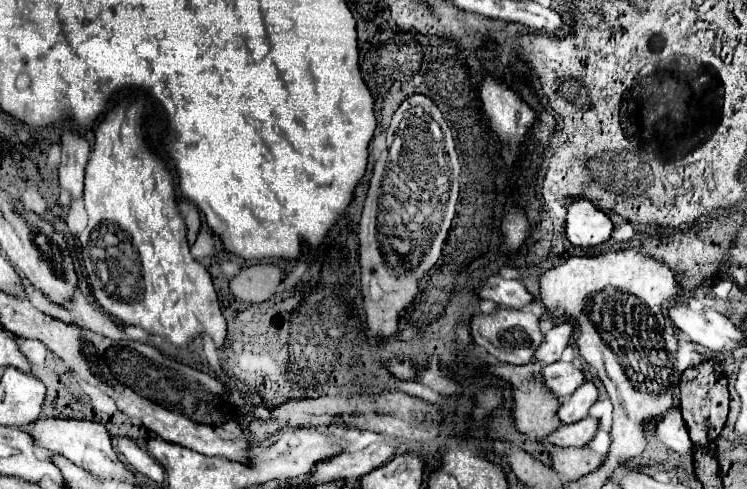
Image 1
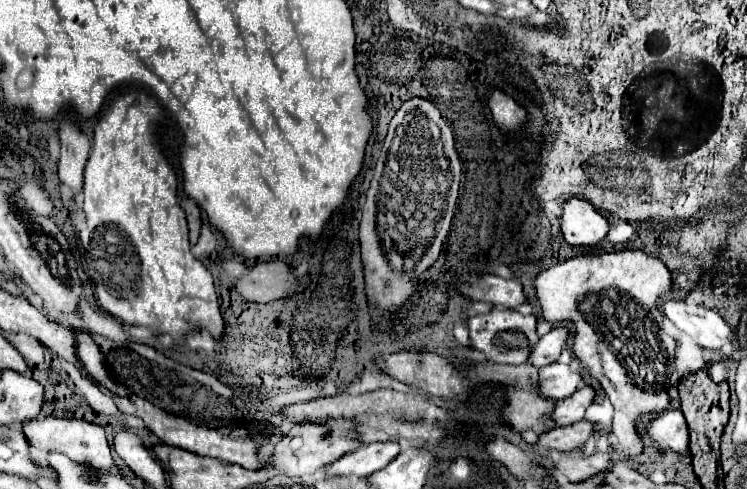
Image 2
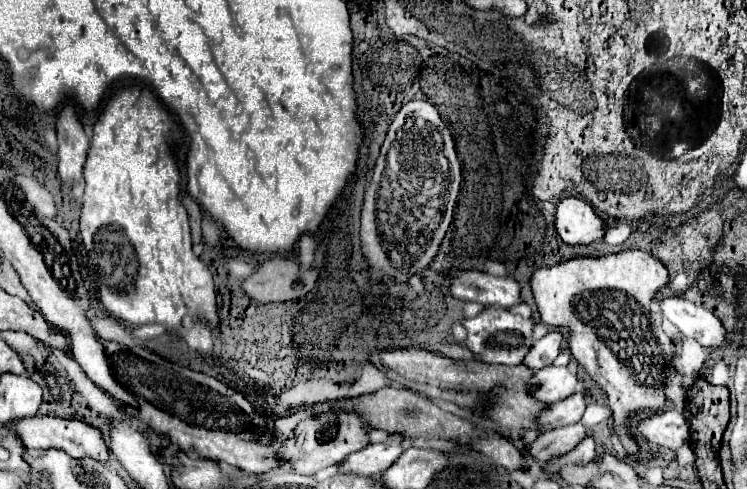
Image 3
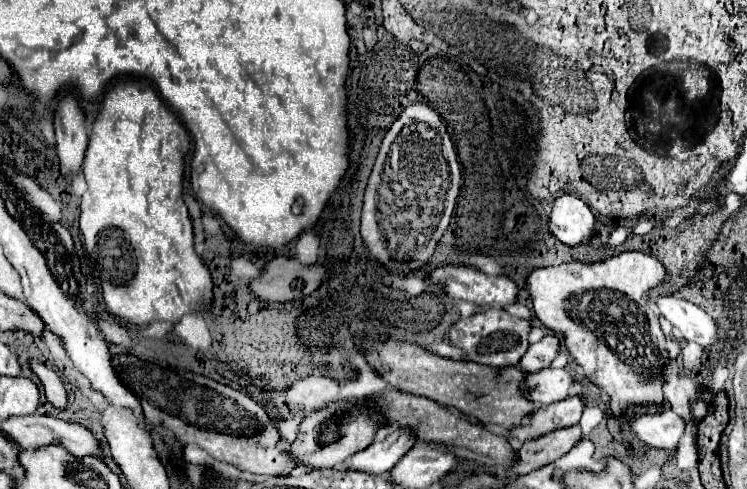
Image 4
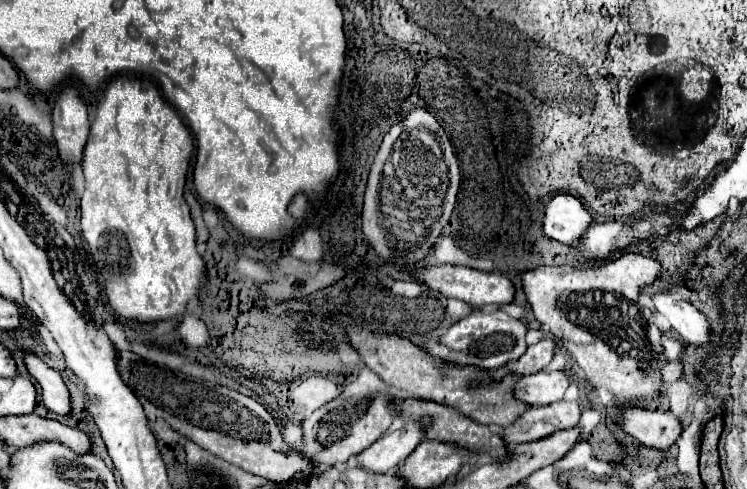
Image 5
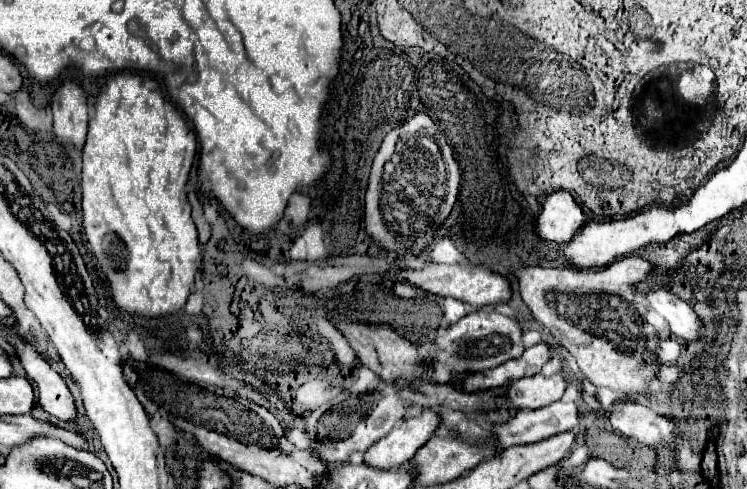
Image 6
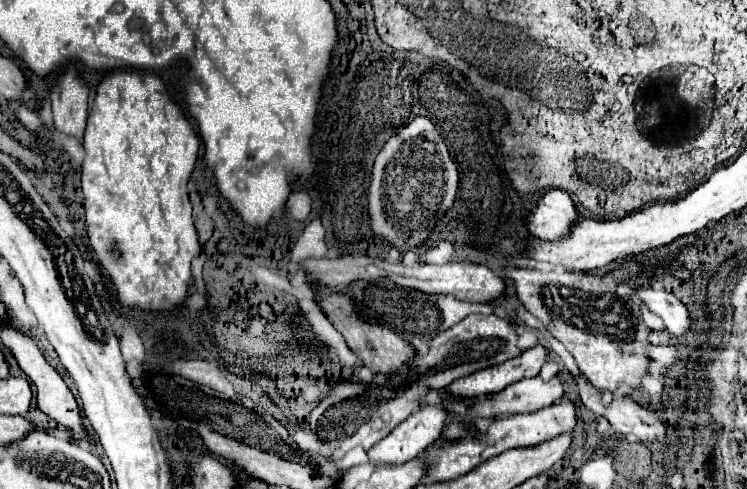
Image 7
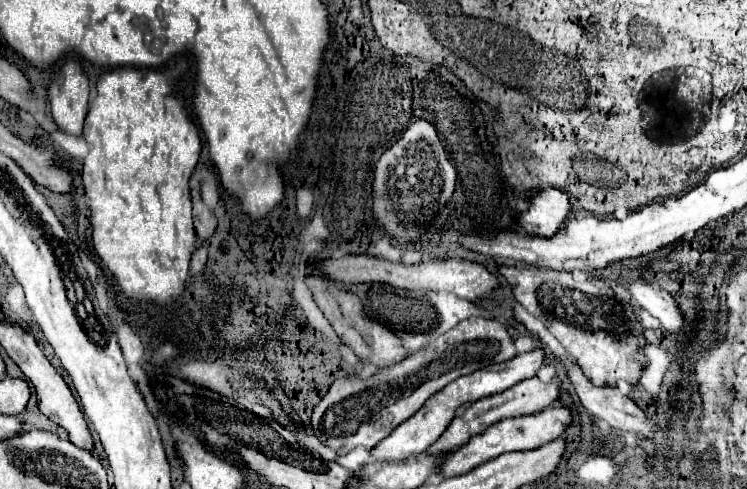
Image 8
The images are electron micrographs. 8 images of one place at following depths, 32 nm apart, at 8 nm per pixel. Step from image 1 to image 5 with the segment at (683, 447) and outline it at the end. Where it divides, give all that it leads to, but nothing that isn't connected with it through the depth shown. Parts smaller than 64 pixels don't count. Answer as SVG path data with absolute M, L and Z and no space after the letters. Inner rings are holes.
M622 404L612 422L644 446L670 448L682 434L680 420L672 412L652 412L642 406Z

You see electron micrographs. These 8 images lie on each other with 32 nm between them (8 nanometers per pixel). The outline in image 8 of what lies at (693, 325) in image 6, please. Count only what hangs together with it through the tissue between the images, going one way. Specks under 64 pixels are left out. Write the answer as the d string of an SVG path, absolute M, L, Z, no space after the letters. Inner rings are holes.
M634 282L634 284L626 286L626 290L628 290L630 298L636 302L636 306L650 312L654 318L658 318L660 324L668 332L682 330L682 326L684 326L682 312L676 306L674 298L666 290L662 290L660 286L646 284L646 282Z

